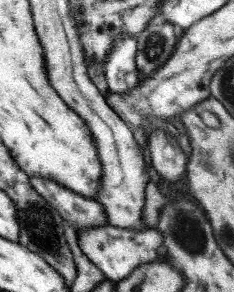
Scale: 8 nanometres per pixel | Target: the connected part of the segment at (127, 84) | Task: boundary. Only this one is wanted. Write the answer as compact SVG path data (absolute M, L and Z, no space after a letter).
M130 35L114 43L104 67L108 90L128 94L140 86L143 78L137 65L138 50L138 36Z

